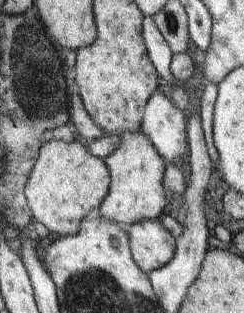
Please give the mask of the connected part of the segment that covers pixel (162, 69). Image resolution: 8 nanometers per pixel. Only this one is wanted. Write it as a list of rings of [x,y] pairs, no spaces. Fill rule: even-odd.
[[[144,17],[142,19],[142,39],[144,39],[146,55],[152,61],[152,67],[156,69],[158,77],[164,79],[170,87],[174,87],[176,79],[170,75],[170,61],[172,61],[174,53],[170,51],[168,43],[160,35],[160,31],[156,29],[152,17]]]

